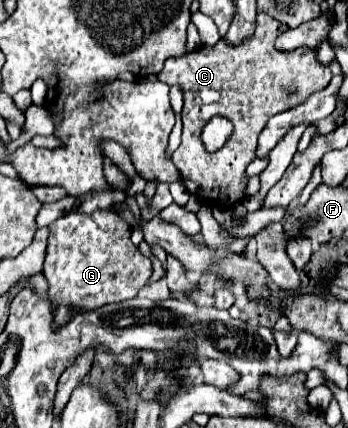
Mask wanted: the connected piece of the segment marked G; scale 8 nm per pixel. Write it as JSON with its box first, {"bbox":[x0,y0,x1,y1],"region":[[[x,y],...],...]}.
{"bbox":[44,209,152,323],"region":[[[112,209],[82,215],[70,211],[50,225],[50,239],[44,261],[44,277],[50,285],[48,295],[56,307],[56,323],[68,319],[68,309],[98,309],[108,303],[120,303],[136,297],[152,275],[152,263],[140,255],[130,241],[130,227]]]}

